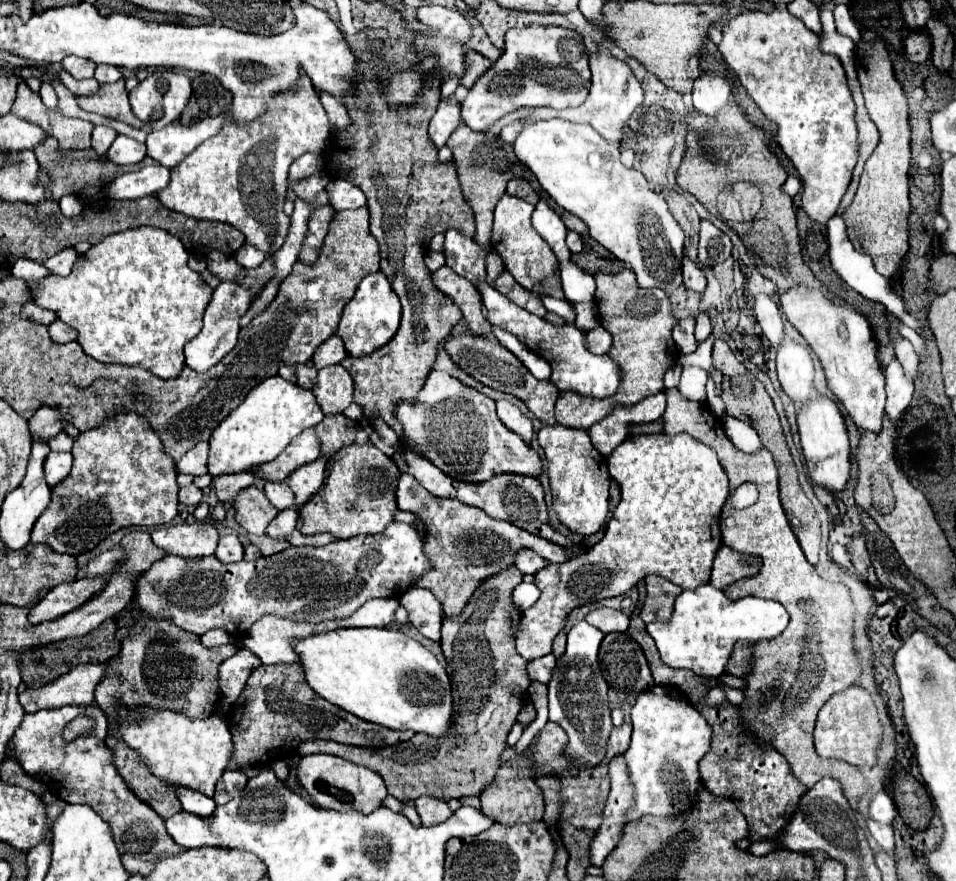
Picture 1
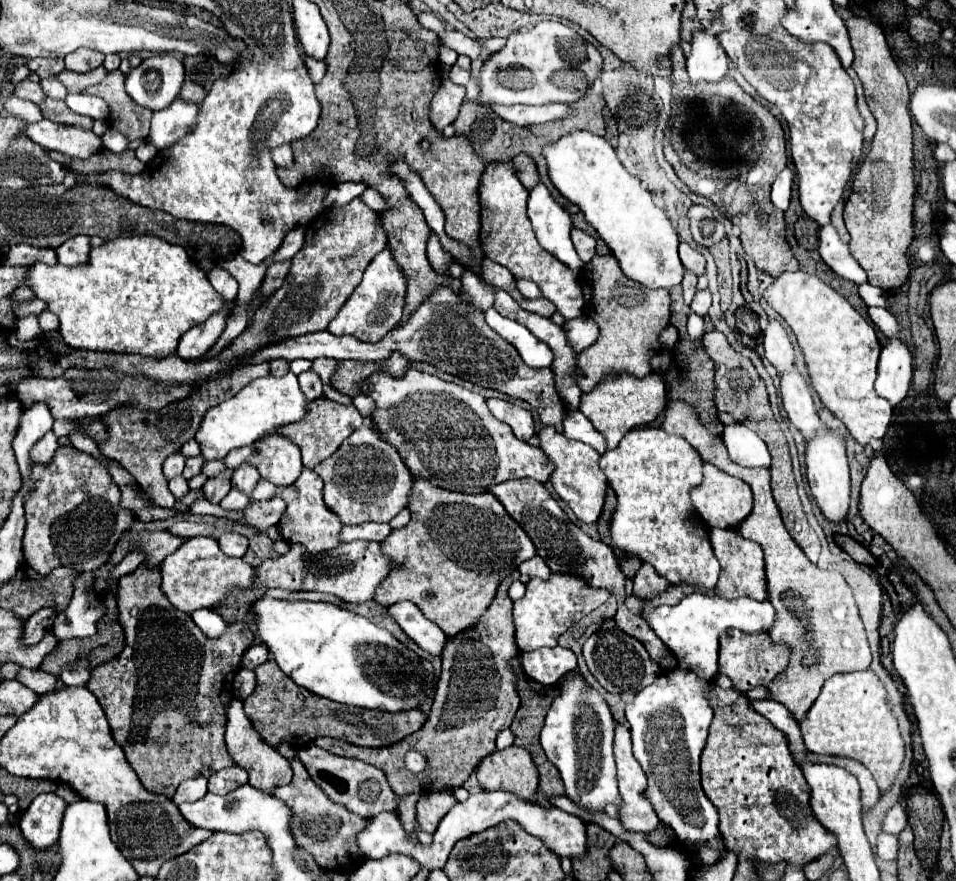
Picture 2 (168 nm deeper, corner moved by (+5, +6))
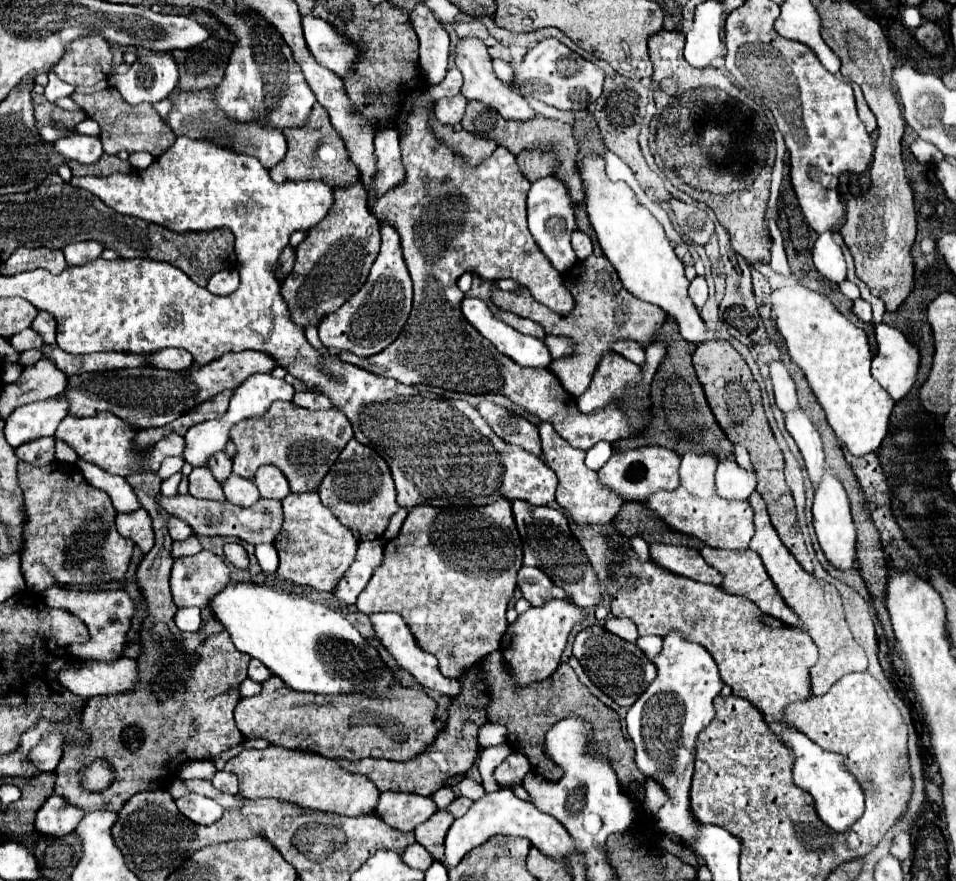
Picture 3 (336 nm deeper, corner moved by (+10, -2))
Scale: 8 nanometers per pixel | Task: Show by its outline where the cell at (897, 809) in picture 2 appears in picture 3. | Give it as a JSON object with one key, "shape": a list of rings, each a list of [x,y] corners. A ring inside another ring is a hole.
{"shape":[[[908,834],[896,836],[896,840],[892,842],[890,852],[892,852],[900,862],[904,862],[906,858],[910,858],[910,856],[912,856],[912,840],[910,840],[910,836],[908,836]]]}

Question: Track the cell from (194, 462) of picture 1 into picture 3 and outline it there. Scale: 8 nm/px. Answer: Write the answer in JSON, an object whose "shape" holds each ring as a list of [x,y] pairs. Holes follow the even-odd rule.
{"shape":[[[96,414],[90,418],[80,418],[80,416],[66,416],[58,430],[56,430],[56,438],[62,438],[66,444],[70,444],[78,458],[98,464],[102,470],[112,472],[112,474],[120,474],[120,476],[128,476],[130,472],[138,472],[138,470],[152,470],[156,472],[162,464],[164,458],[168,456],[180,456],[184,450],[184,438],[170,432],[168,436],[164,436],[156,446],[150,448],[150,452],[146,450],[146,454],[138,454],[136,446],[134,446],[134,438],[136,438],[136,428],[132,428],[132,424],[126,424],[124,420],[120,420],[114,414]]]}

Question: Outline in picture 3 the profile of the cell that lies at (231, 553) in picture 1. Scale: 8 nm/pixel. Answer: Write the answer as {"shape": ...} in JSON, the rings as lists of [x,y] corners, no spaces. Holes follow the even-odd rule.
{"shape":[[[226,544],[224,546],[224,556],[236,566],[236,568],[248,568],[250,560],[248,560],[248,552],[244,550],[242,544]]]}

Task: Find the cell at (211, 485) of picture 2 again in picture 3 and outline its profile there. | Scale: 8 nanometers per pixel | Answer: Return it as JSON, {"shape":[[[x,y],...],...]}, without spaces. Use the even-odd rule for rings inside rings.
{"shape":[[[224,450],[216,452],[212,458],[208,458],[208,468],[212,470],[212,474],[218,482],[224,482],[232,472],[232,458]]]}

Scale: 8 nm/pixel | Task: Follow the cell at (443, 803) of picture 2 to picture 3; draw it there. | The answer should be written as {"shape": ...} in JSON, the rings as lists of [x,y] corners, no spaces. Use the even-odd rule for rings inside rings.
{"shape":[[[438,810],[426,822],[418,824],[414,830],[416,842],[420,846],[424,846],[434,856],[434,860],[444,862],[444,838],[446,838],[446,832],[452,826],[452,822],[454,822],[454,816],[450,812]]]}

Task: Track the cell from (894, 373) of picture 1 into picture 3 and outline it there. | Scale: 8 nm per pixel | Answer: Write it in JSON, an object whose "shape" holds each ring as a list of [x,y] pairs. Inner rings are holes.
{"shape":[[[876,324],[876,340],[878,354],[872,360],[872,376],[898,402],[916,382],[920,352],[900,330],[888,324]]]}

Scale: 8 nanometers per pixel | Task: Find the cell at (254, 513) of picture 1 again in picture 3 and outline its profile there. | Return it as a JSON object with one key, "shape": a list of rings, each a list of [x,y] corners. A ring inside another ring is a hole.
{"shape":[[[274,402],[264,416],[238,422],[230,438],[236,444],[234,474],[252,478],[262,464],[280,464],[292,492],[318,492],[326,472],[352,440],[352,426],[338,408],[310,412],[294,402]]]}

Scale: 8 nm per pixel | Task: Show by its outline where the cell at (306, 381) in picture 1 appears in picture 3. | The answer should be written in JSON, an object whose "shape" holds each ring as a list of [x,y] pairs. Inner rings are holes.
{"shape":[[[296,392],[292,402],[302,408],[308,408],[308,410],[330,410],[332,408],[332,404],[328,402],[326,396],[314,394],[314,392]]]}

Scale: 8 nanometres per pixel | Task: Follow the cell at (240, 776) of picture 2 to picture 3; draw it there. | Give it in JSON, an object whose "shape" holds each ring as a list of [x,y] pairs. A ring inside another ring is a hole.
{"shape":[[[224,770],[216,772],[214,778],[212,778],[212,784],[220,792],[226,792],[226,794],[232,794],[232,796],[238,794],[238,778],[230,772],[224,772]]]}

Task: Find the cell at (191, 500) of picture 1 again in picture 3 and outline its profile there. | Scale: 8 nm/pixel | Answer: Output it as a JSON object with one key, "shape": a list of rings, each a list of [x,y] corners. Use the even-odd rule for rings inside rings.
{"shape":[[[178,472],[178,474],[174,474],[174,476],[170,476],[168,480],[164,480],[162,482],[162,494],[166,494],[166,496],[174,496],[176,492],[178,492],[178,484],[180,484],[180,478],[182,478],[182,474]]]}

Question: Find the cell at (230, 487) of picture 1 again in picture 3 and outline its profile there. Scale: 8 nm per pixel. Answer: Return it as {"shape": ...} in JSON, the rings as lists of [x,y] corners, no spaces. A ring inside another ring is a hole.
{"shape":[[[202,466],[202,468],[194,468],[192,474],[188,476],[190,480],[190,494],[196,498],[210,498],[210,500],[226,500],[222,494],[222,488],[218,486],[216,478],[212,476],[212,472]]]}

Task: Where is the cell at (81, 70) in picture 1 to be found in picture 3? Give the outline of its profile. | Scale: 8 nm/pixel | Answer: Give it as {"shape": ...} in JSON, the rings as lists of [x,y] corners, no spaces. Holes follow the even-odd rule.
{"shape":[[[100,34],[80,36],[66,46],[64,56],[52,66],[56,76],[72,86],[94,86],[112,72],[112,50]]]}

